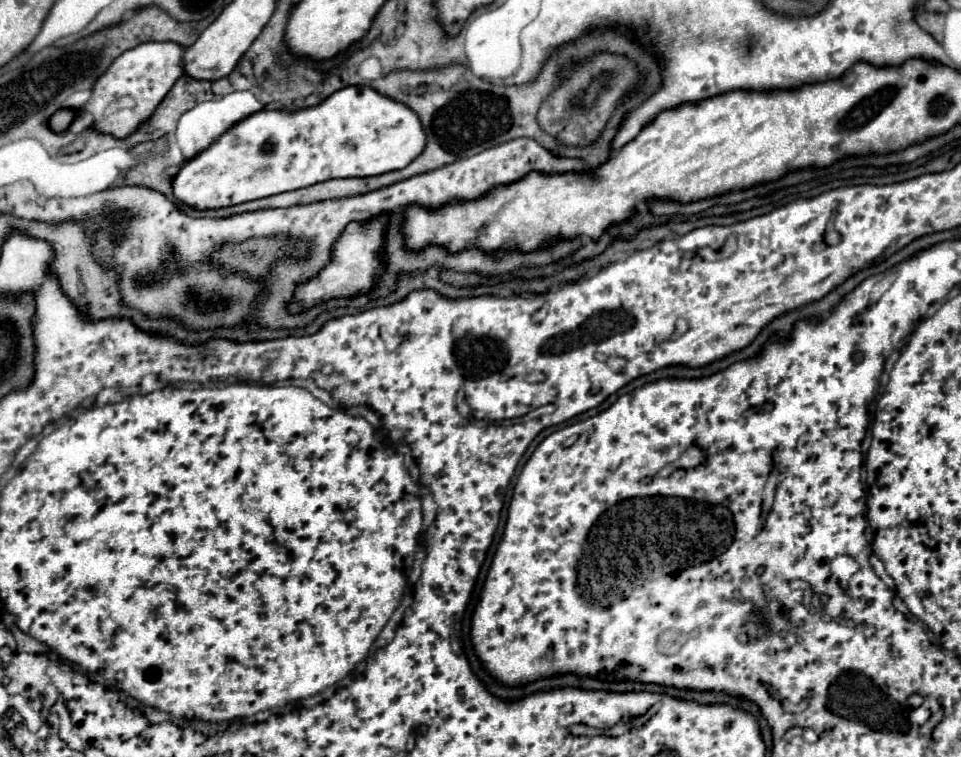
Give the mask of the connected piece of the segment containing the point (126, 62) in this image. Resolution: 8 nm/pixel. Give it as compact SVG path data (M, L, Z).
M145 42L137 48L123 52L95 82L91 88L91 100L79 110L93 116L91 128L113 138L131 136L145 120L153 116L161 100L167 96L177 78L183 76L181 70L183 50L173 42Z

